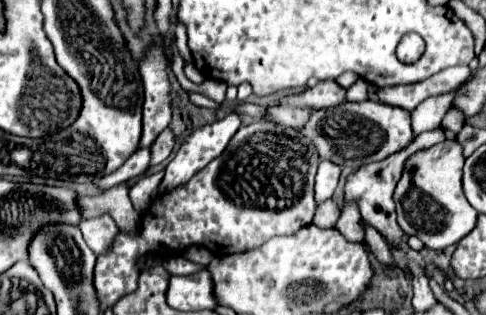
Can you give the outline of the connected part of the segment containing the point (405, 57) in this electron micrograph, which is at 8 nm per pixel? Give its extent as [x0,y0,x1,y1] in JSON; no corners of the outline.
[396,34,425,62]

